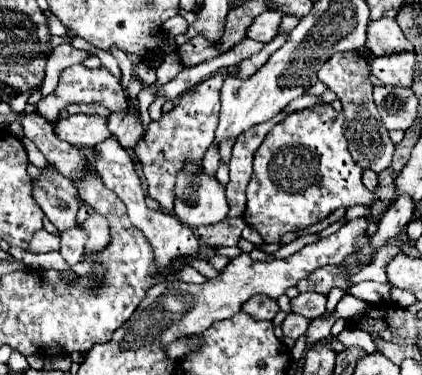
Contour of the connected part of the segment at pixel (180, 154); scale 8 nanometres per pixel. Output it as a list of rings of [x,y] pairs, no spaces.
[[[213,75],[199,85],[195,85],[191,91],[187,91],[177,107],[169,113],[163,113],[161,119],[151,121],[147,125],[147,131],[143,139],[133,147],[135,155],[139,157],[143,165],[143,173],[147,177],[147,195],[159,201],[161,209],[167,213],[173,213],[173,187],[175,187],[175,173],[189,161],[189,163],[201,163],[207,147],[213,143],[213,133],[217,129],[220,111],[221,85],[225,81],[225,75]]]

